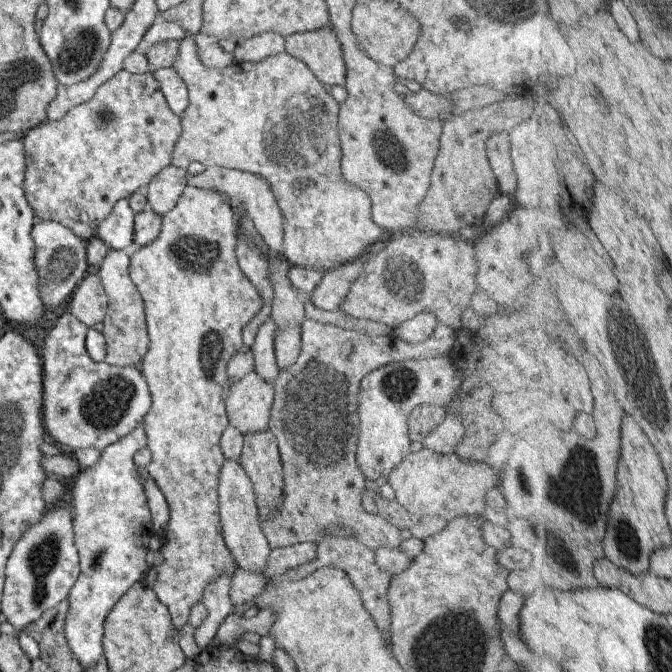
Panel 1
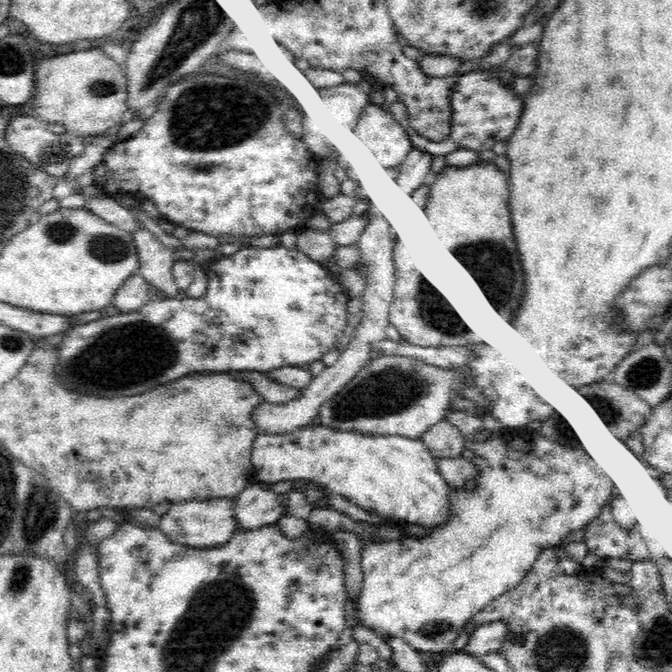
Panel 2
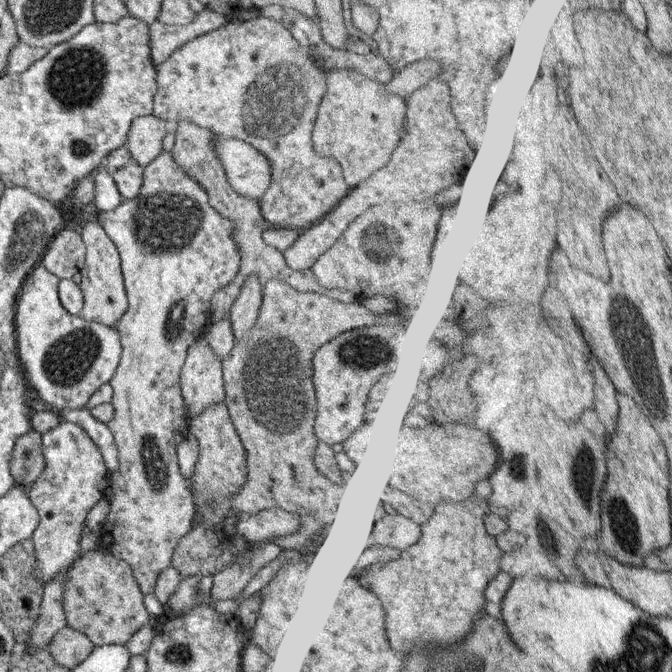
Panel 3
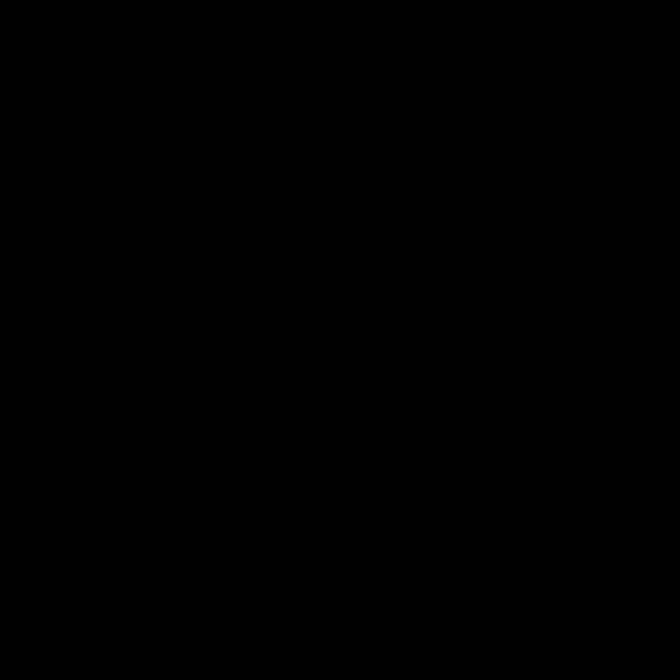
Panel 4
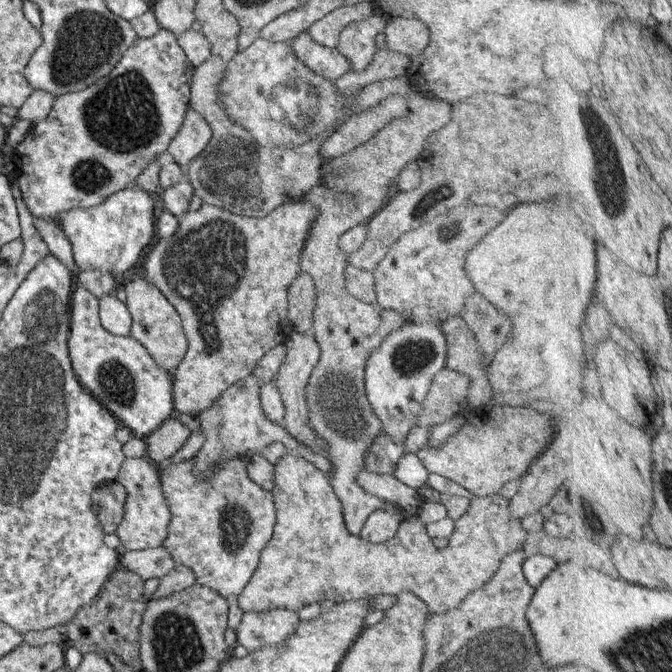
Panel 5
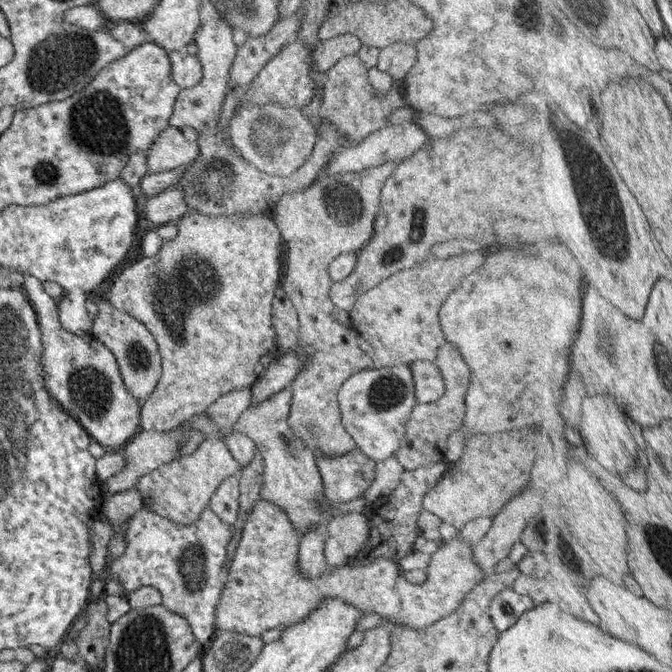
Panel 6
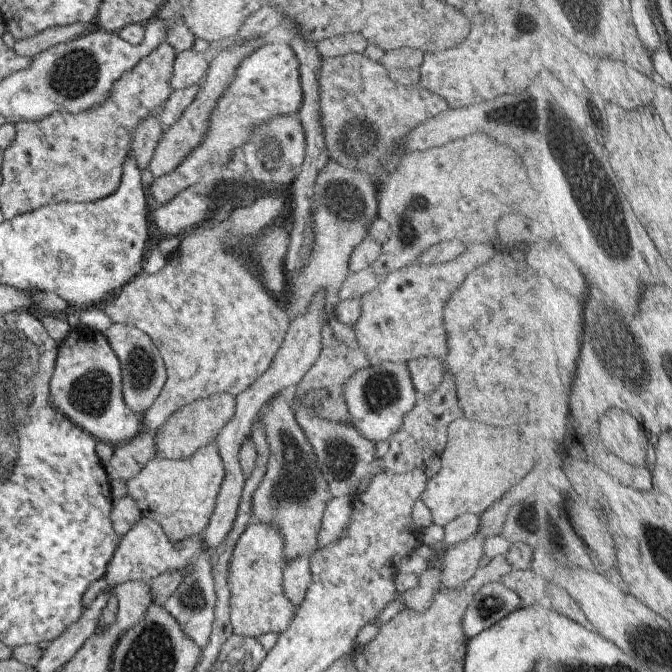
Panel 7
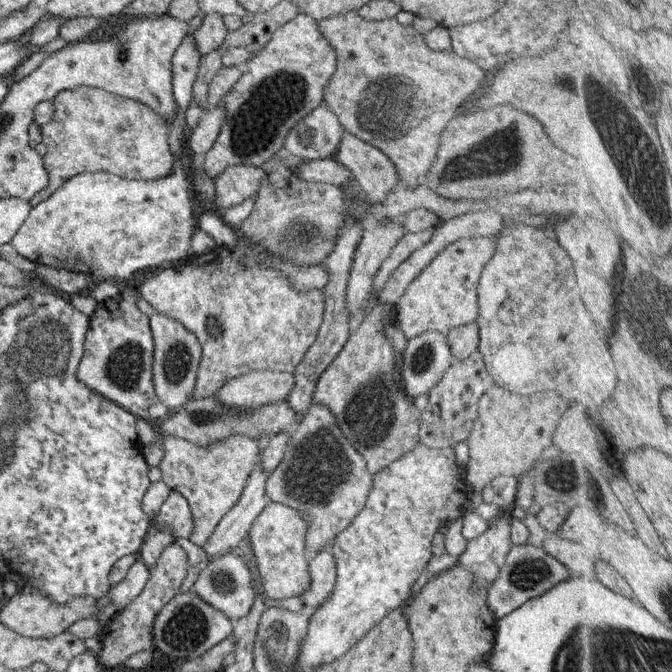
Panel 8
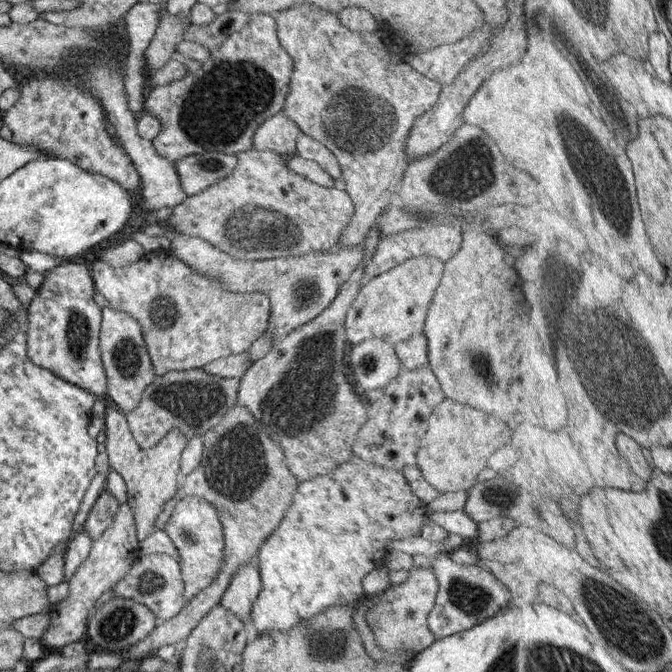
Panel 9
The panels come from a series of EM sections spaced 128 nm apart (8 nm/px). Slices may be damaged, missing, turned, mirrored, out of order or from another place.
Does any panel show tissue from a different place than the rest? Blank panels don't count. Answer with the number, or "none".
2

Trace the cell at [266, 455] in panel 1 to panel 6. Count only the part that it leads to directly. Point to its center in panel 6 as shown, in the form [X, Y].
[264, 593]

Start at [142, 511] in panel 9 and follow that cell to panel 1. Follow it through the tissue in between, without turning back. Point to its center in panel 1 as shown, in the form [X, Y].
[249, 401]

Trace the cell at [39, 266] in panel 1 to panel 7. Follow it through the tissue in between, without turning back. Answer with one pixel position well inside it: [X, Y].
[5, 510]

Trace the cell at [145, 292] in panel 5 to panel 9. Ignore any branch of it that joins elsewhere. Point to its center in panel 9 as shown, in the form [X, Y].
[128, 369]

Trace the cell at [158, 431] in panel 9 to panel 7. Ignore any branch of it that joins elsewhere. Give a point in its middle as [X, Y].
[131, 457]

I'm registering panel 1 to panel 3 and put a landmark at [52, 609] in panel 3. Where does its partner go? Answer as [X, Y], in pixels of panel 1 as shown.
[96, 655]

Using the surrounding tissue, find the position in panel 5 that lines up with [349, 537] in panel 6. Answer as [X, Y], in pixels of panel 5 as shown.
[378, 509]

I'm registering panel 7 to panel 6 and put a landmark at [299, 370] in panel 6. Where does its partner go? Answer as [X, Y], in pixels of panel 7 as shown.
[296, 363]

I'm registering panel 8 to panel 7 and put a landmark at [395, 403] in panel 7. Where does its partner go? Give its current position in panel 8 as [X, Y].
[433, 370]

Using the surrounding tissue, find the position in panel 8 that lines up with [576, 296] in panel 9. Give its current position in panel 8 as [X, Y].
[621, 275]

